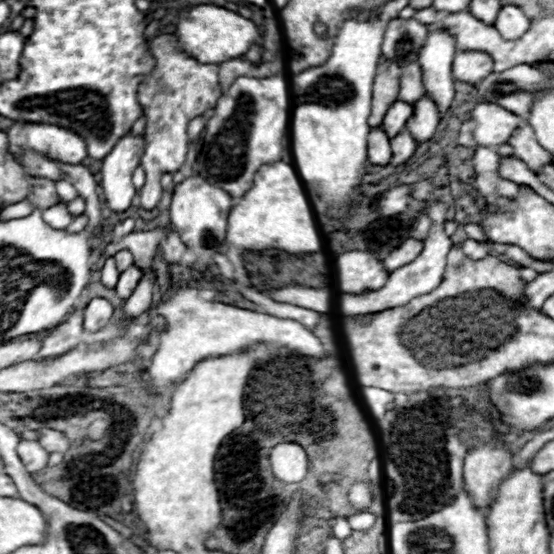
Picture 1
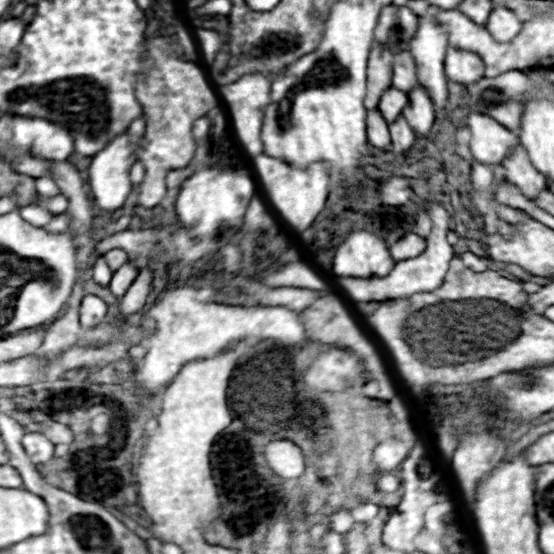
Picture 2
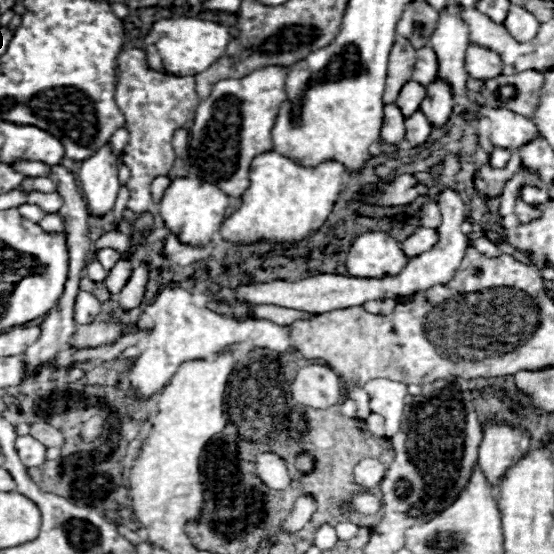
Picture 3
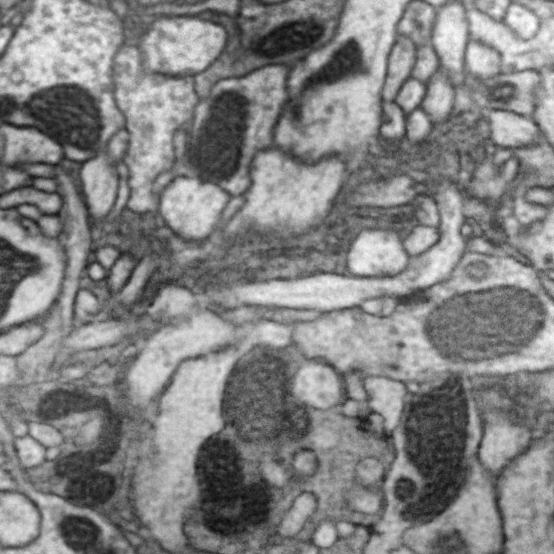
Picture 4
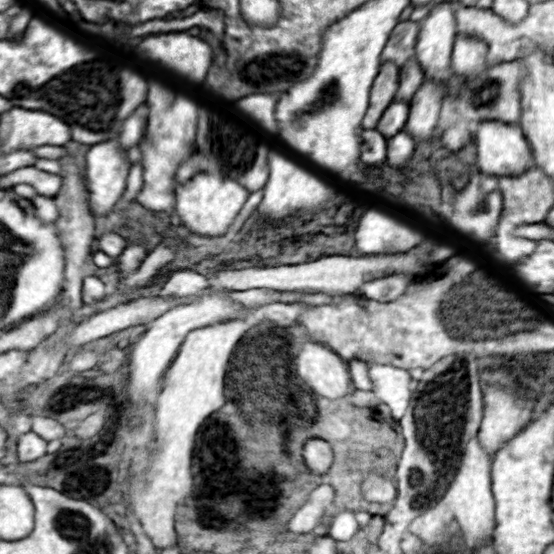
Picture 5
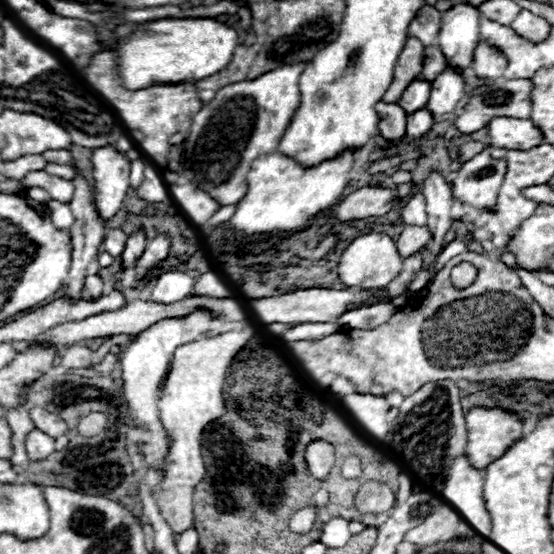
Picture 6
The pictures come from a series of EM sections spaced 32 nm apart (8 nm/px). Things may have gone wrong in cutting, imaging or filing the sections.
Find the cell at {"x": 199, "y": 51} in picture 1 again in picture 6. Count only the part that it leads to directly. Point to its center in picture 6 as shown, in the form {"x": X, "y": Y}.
{"x": 172, "y": 51}

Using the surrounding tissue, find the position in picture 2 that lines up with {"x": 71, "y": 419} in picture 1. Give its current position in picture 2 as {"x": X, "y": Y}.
{"x": 75, "y": 412}

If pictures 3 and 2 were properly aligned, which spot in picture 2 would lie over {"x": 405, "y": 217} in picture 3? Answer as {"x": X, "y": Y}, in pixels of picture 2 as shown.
{"x": 395, "y": 219}

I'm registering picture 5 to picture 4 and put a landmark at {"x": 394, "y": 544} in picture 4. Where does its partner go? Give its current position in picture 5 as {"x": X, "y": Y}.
{"x": 405, "y": 534}

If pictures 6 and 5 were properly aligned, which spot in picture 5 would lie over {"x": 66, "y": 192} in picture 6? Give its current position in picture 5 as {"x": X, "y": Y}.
{"x": 52, "y": 188}

